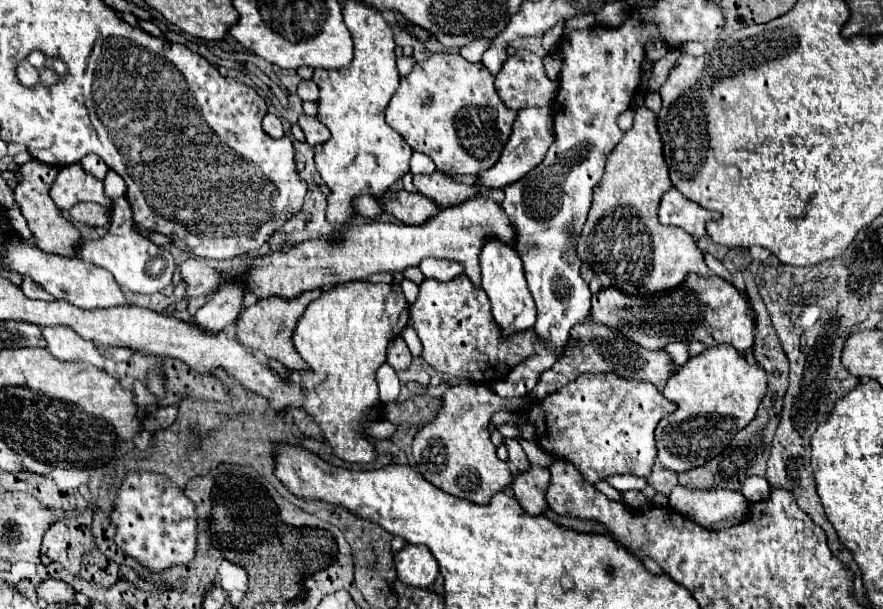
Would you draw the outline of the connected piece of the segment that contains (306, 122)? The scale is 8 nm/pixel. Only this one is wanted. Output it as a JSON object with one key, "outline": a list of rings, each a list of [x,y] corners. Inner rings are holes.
{"outline":[[[306,114],[300,116],[298,126],[304,130],[306,142],[308,142],[310,146],[316,146],[316,144],[326,142],[326,140],[330,138],[330,130],[328,130],[318,118],[314,118],[314,116],[306,116]]]}

